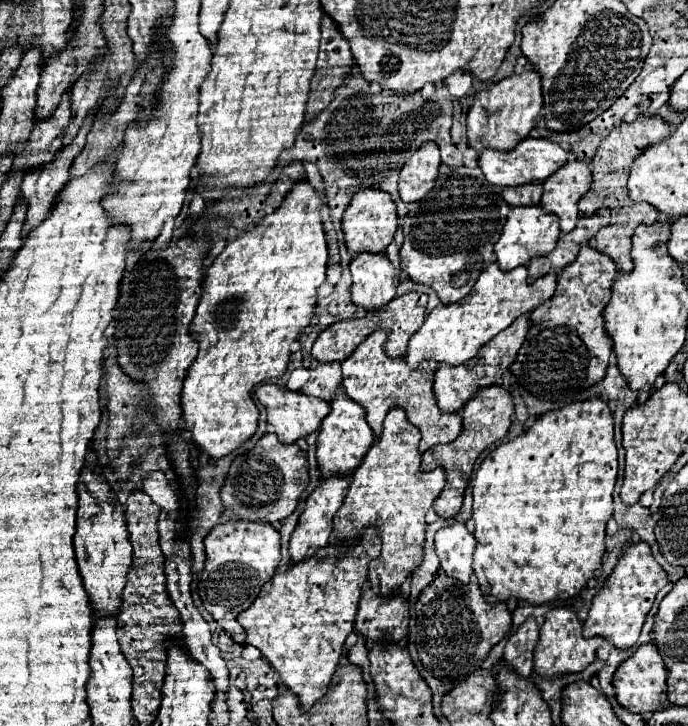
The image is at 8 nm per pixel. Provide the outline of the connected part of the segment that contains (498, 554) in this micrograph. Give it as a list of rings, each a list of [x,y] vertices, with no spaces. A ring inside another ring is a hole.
[[[599,397],[585,399],[581,403],[565,405],[561,411],[547,411],[545,415],[539,415],[537,421],[525,429],[521,435],[517,435],[513,441],[507,441],[505,445],[495,447],[479,465],[473,481],[473,521],[475,521],[475,555],[473,555],[473,571],[477,575],[477,581],[481,585],[483,595],[489,601],[507,601],[509,597],[517,597],[523,601],[529,601],[533,605],[551,603],[551,601],[563,601],[573,595],[577,595],[585,583],[593,577],[593,571],[601,567],[601,555],[605,551],[605,525],[607,519],[613,515],[613,487],[617,481],[617,449],[613,441],[613,413],[605,401]]]

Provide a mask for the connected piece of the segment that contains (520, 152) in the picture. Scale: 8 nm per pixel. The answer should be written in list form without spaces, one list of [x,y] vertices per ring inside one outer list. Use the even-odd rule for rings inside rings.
[[[527,137],[519,145],[515,145],[511,151],[483,149],[483,153],[479,155],[477,163],[479,163],[479,169],[483,171],[485,179],[489,179],[489,183],[501,185],[501,187],[515,187],[515,185],[523,185],[523,183],[529,183],[529,181],[543,183],[565,161],[567,161],[567,151],[561,145],[557,145],[557,143],[549,141],[549,139]]]

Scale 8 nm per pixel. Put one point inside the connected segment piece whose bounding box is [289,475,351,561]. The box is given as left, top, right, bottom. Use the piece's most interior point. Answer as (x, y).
(315, 524)

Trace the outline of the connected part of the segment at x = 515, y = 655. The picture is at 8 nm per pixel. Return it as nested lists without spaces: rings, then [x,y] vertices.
[[[533,617],[521,623],[517,631],[513,631],[511,637],[507,639],[503,659],[523,677],[529,677],[533,673],[533,649],[537,639],[539,639],[539,625]]]

